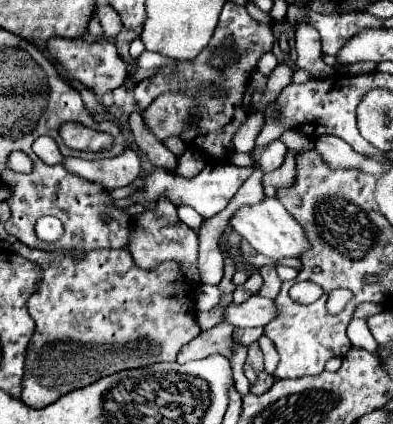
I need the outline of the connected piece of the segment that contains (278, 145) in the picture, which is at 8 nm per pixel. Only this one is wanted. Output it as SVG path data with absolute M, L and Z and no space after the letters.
M274 140L266 146L256 146L250 156L254 160L254 164L262 170L262 172L270 172L270 170L276 170L282 160L284 160L284 154L286 154L286 146L282 140Z

